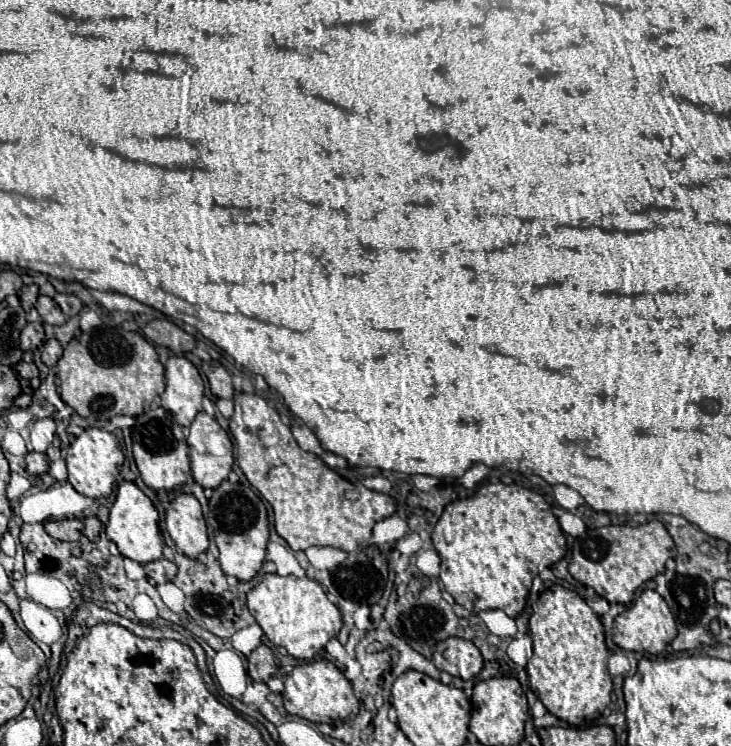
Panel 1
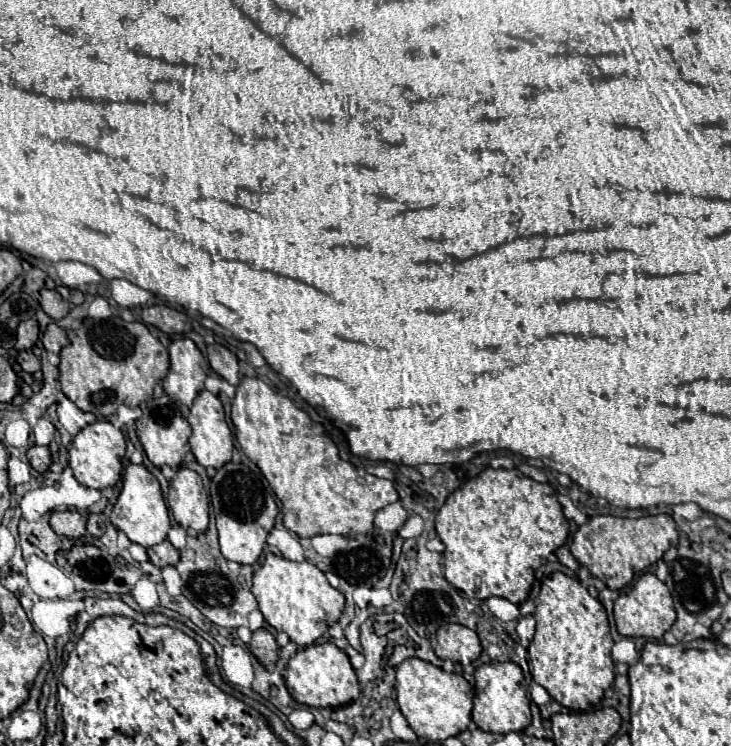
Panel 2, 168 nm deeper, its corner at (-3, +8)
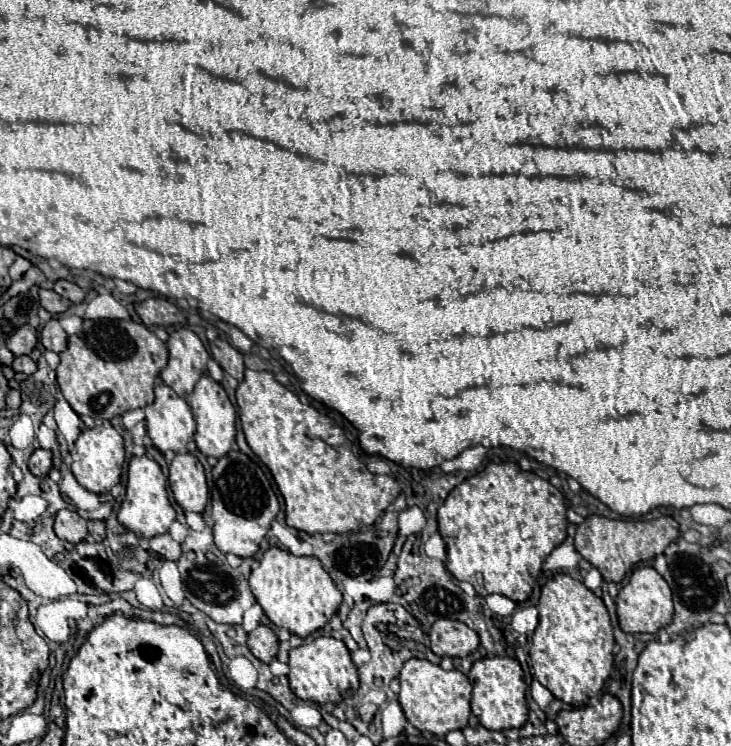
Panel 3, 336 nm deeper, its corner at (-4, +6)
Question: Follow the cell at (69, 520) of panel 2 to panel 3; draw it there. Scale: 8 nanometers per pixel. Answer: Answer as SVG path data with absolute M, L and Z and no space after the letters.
M62 509L56 513L54 519L54 531L60 539L70 541L70 543L80 543L88 537L88 521L82 519L76 511L72 509Z

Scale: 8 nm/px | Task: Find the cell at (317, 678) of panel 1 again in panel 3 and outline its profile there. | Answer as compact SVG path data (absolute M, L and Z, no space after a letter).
M318 637L310 643L304 643L290 651L290 689L300 697L302 701L314 701L314 703L338 703L344 697L350 697L358 691L358 673L356 665L350 659L348 647L334 639L334 637Z

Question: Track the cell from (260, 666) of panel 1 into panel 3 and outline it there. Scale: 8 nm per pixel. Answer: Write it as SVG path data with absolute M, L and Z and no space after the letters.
M258 625L252 633L248 633L248 649L256 659L270 663L278 653L278 637L270 627Z

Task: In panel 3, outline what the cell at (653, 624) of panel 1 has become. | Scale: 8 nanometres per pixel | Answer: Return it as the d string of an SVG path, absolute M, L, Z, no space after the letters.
M638 567L632 571L630 581L620 589L616 597L616 611L624 633L656 633L672 621L672 591L654 567Z

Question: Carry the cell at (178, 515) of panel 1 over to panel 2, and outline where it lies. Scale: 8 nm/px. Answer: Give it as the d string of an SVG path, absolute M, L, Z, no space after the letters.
M185 467L177 469L175 479L169 483L169 497L167 497L169 509L175 517L175 521L183 527L183 529L191 529L195 533L205 533L207 525L209 525L209 495L203 489L201 477Z

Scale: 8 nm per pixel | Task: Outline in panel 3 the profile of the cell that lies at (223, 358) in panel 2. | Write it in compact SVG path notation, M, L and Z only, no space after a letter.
M216 339L210 343L210 353L212 357L220 363L220 367L232 375L234 379L242 379L244 377L244 361L242 361L242 353L238 349L234 349L226 339Z

